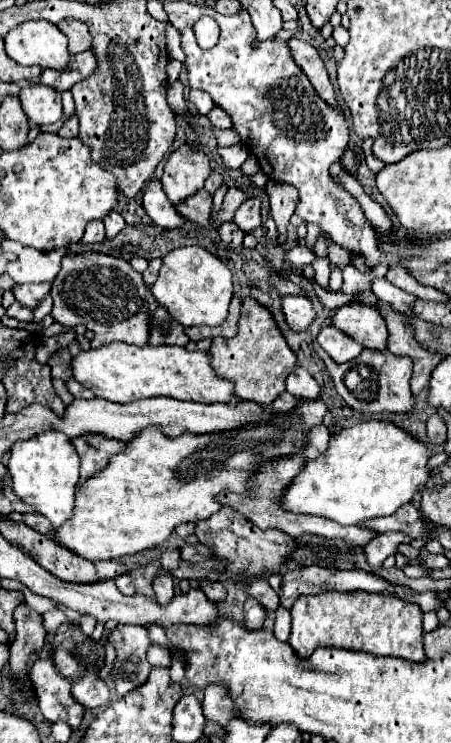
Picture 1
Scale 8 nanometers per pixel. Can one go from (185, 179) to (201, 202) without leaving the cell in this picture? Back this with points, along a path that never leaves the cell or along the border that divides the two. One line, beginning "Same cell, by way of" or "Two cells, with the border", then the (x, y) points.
Two cells, with the border (175, 206), (179, 205), (181, 201), (186, 201), (191, 195), (204, 188)

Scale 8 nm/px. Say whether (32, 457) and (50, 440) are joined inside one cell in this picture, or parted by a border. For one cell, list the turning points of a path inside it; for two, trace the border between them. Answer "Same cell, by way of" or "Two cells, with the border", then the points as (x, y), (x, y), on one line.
Same cell, by way of (43, 460)

